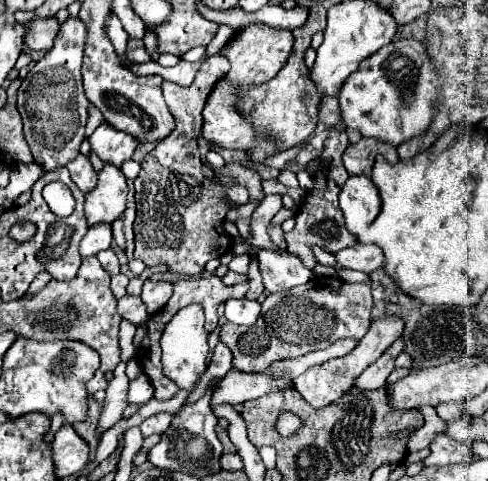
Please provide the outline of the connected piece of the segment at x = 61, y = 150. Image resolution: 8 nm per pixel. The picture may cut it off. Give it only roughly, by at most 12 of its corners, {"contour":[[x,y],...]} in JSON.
{"contour":[[61,23],[27,73],[17,107],[33,161],[77,157],[87,97],[87,29]]}

